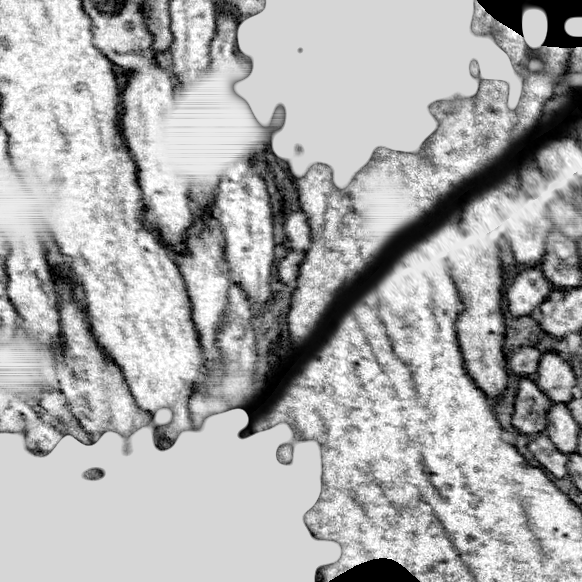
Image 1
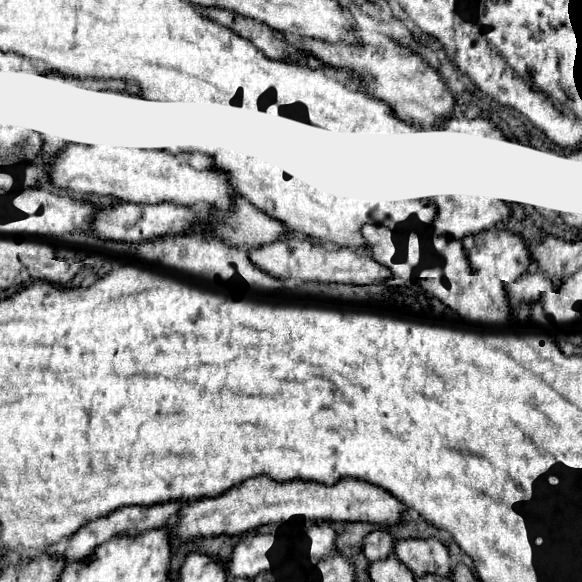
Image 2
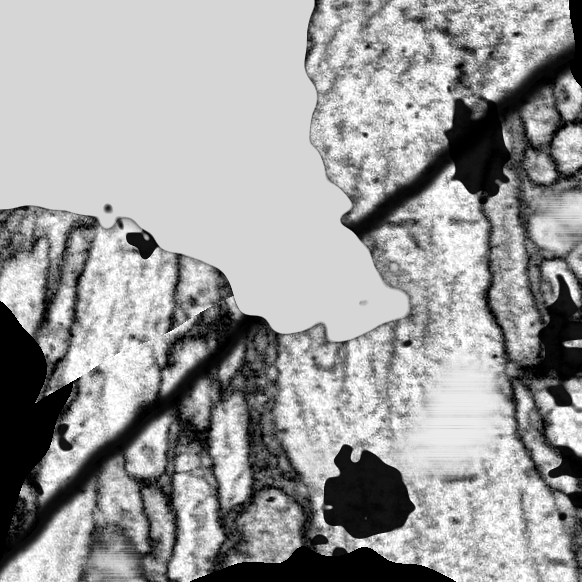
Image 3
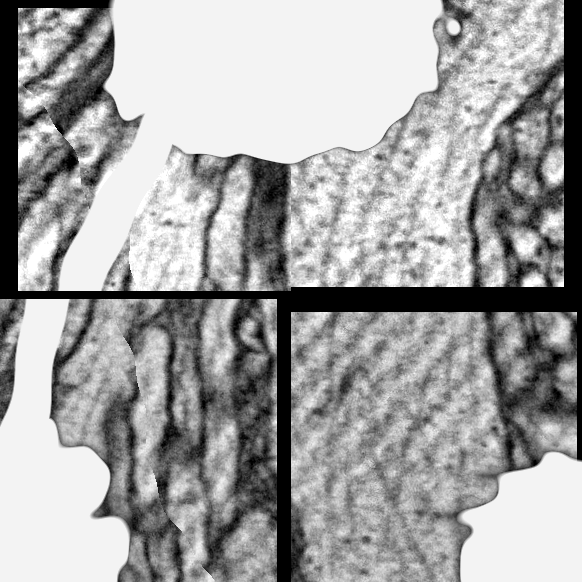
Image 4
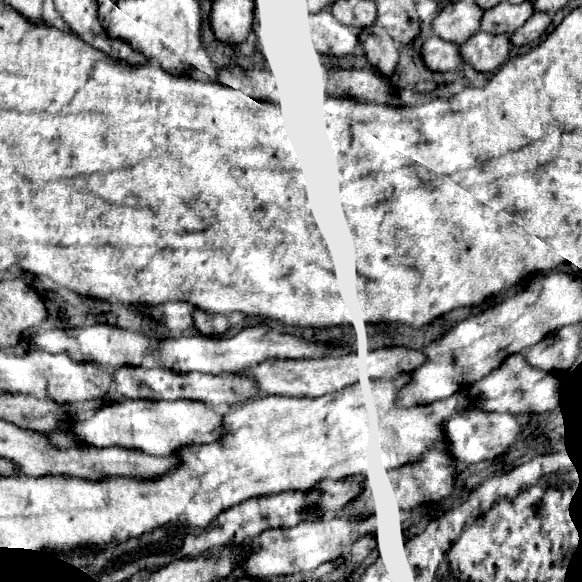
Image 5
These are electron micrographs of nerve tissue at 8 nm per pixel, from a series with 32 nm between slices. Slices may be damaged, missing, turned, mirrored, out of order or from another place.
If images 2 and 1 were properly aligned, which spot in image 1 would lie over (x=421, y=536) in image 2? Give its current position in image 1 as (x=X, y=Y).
(x=510, y=407)

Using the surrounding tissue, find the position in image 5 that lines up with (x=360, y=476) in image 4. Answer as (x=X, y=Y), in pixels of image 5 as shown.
(x=85, y=214)

